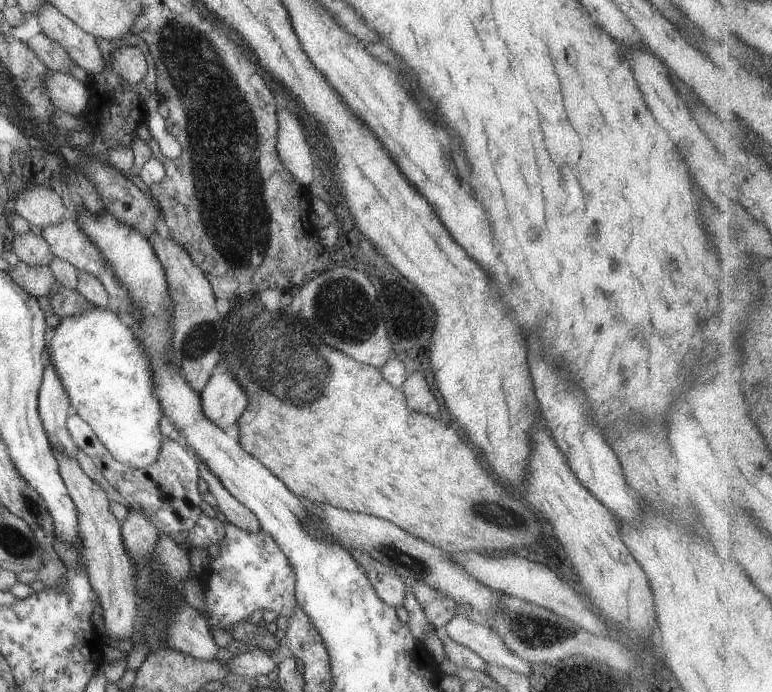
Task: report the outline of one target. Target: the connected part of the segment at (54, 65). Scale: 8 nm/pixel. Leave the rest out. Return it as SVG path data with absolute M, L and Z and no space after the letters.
M40 32L31 36L25 44L49 71L69 73L72 60L58 42Z

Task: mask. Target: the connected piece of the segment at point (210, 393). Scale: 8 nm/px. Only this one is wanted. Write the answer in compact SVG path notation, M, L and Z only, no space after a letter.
M227 369L213 371L198 395L203 416L221 430L236 422L248 401L244 390Z

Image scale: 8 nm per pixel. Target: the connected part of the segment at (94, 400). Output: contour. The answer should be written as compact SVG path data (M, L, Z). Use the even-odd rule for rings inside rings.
M89 307L78 315L57 318L56 326L47 331L44 359L53 365L64 385L70 405L95 433L100 443L119 464L138 469L151 464L160 451L162 435L159 431L159 417L162 410L159 401L152 396L152 378L148 358L140 349L133 332L119 321L117 313L104 307Z

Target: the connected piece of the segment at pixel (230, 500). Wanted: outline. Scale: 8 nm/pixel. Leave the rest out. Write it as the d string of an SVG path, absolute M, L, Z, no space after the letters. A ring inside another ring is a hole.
M203 461L197 462L197 468L199 468L199 478L205 480L208 492L215 498L216 510L219 510L225 522L247 532L257 532L260 529L257 517L225 490Z

